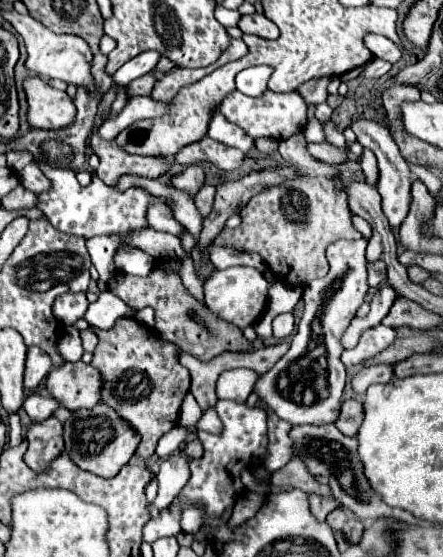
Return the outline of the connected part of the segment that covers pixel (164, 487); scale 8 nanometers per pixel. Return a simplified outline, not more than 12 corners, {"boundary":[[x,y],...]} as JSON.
{"boundary":[[169,456],[157,472],[159,496],[151,506],[167,508],[189,480],[187,458]]}

